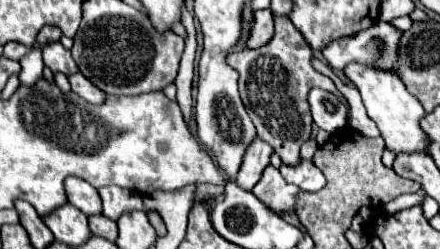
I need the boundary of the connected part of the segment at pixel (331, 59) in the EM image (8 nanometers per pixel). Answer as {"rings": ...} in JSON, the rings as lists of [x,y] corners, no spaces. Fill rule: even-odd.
{"rings":[[[378,21],[370,29],[364,29],[356,35],[326,43],[322,55],[332,69],[344,69],[344,65],[358,61],[392,71],[400,35],[402,31],[394,29],[390,23]]]}

